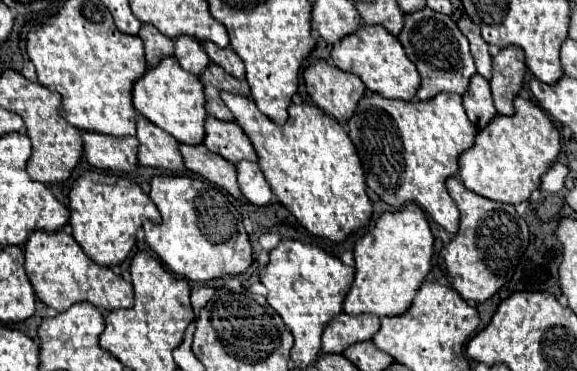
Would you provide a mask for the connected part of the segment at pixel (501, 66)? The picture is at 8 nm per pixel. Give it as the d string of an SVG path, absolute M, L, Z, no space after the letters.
M504 47L498 51L498 55L492 59L492 77L490 77L490 89L494 107L502 115L512 115L512 99L522 87L522 79L526 73L524 65L524 53L520 47Z

